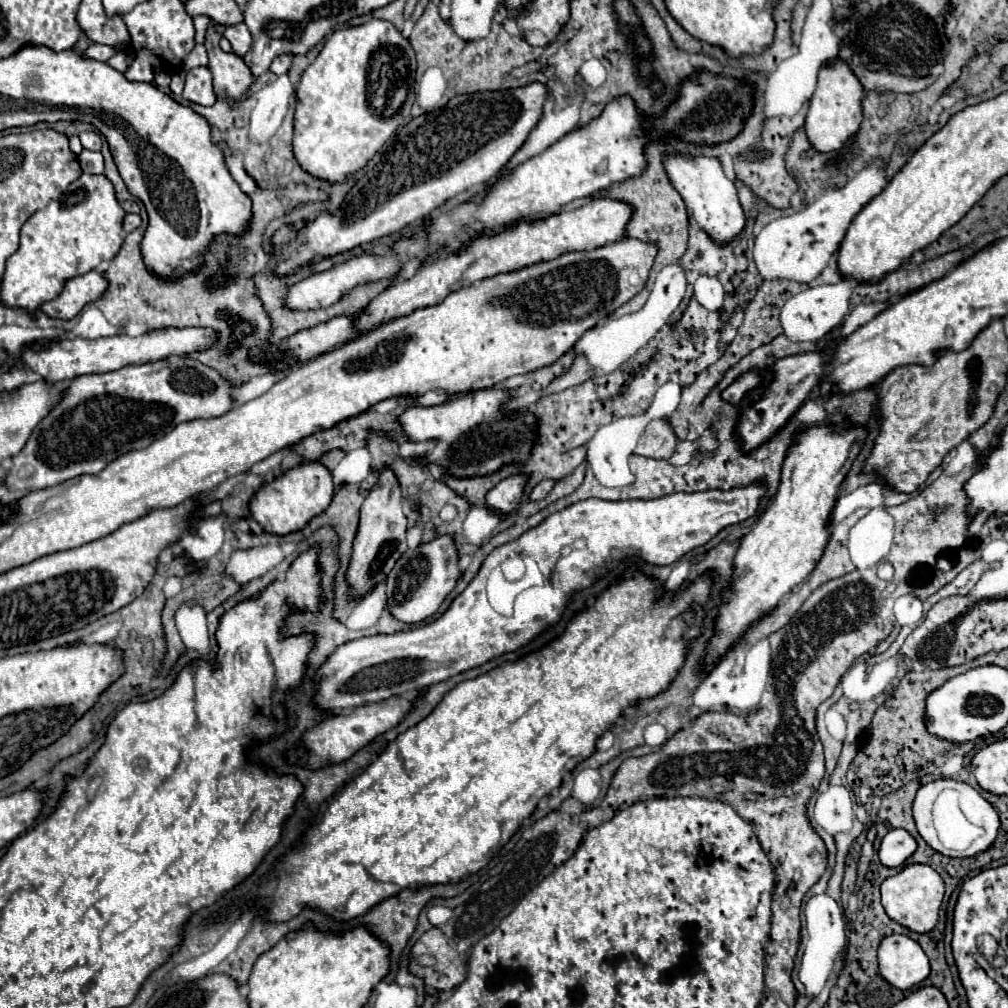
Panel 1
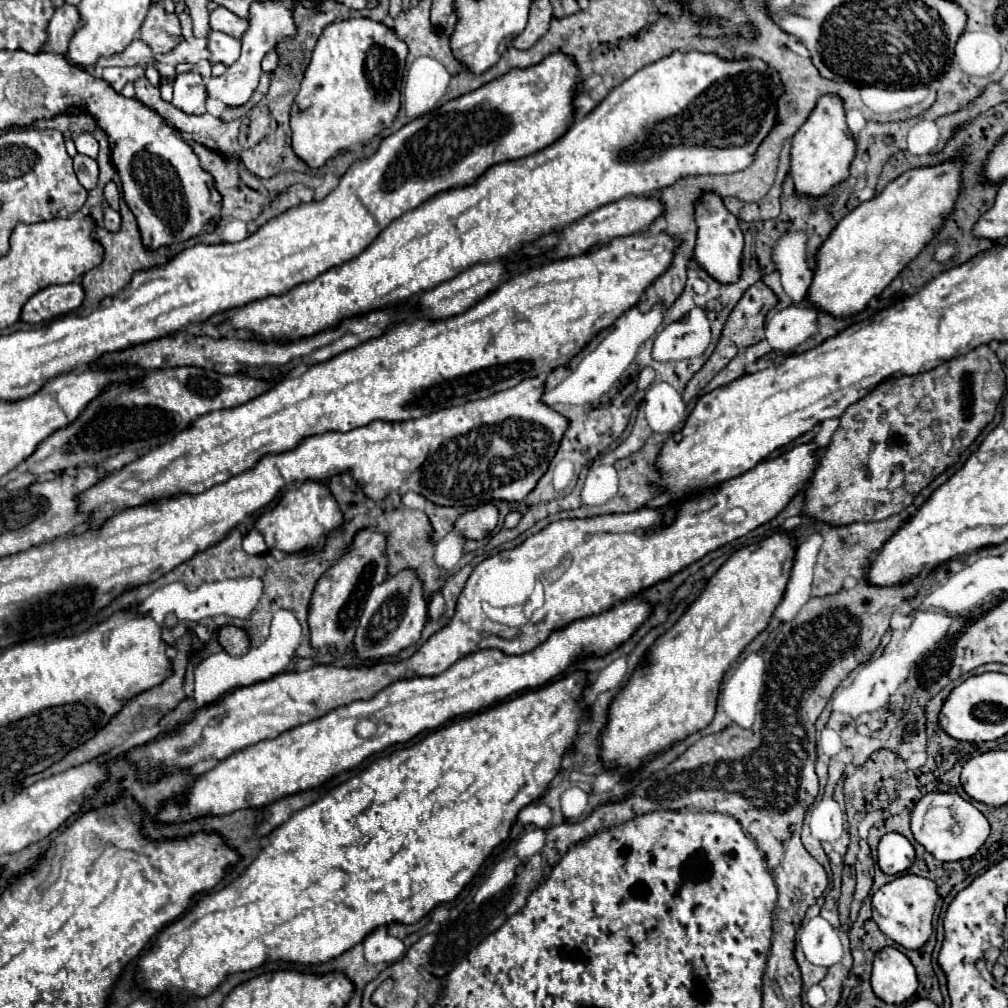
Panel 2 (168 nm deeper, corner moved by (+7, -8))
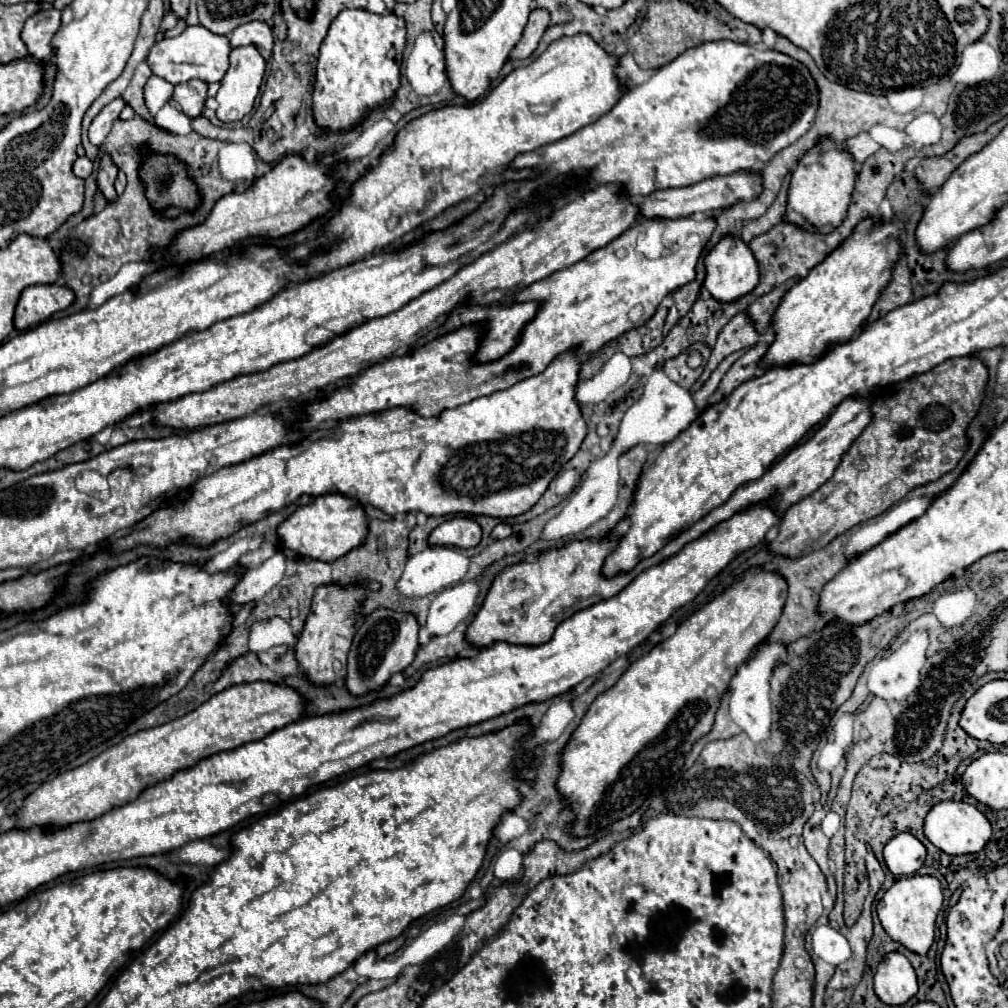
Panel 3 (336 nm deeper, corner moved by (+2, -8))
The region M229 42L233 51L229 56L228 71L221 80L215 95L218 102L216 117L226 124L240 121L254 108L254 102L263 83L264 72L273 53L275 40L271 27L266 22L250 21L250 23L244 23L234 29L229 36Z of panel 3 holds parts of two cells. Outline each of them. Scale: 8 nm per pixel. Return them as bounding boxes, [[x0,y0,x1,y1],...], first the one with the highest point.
[[229,21,275,62],[215,45,268,123]]

